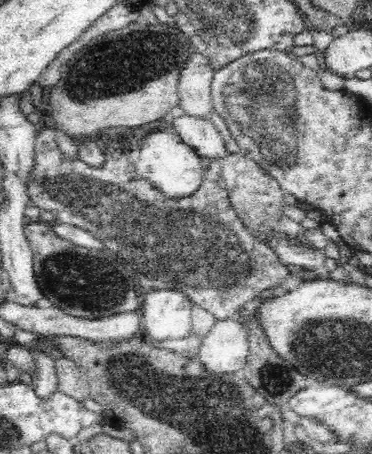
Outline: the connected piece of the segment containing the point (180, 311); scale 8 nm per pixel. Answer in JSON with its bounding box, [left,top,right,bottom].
[142,291,193,341]

